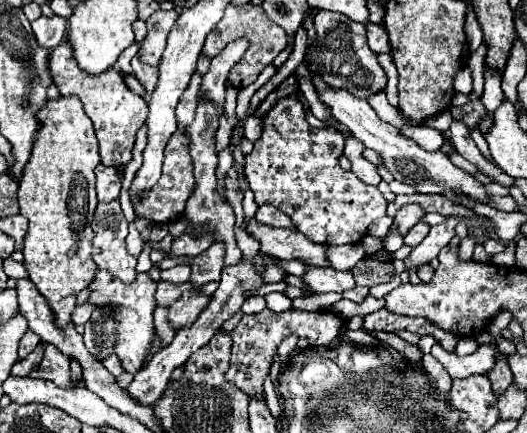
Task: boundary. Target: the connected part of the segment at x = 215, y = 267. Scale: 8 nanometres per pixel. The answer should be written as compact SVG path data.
M215 243L211 245L207 251L203 251L201 255L197 255L191 261L191 277L189 281L193 285L205 285L209 281L219 281L221 277L221 269L223 269L223 243Z

